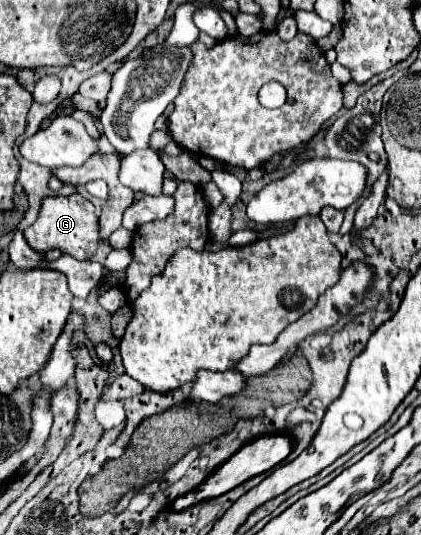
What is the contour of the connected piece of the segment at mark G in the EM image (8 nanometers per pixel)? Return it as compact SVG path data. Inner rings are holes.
M80 194L46 196L46 200L42 200L38 220L24 230L24 238L38 252L60 248L64 254L70 254L76 260L90 260L96 254L96 248L100 244L96 208L90 200L86 200Z

